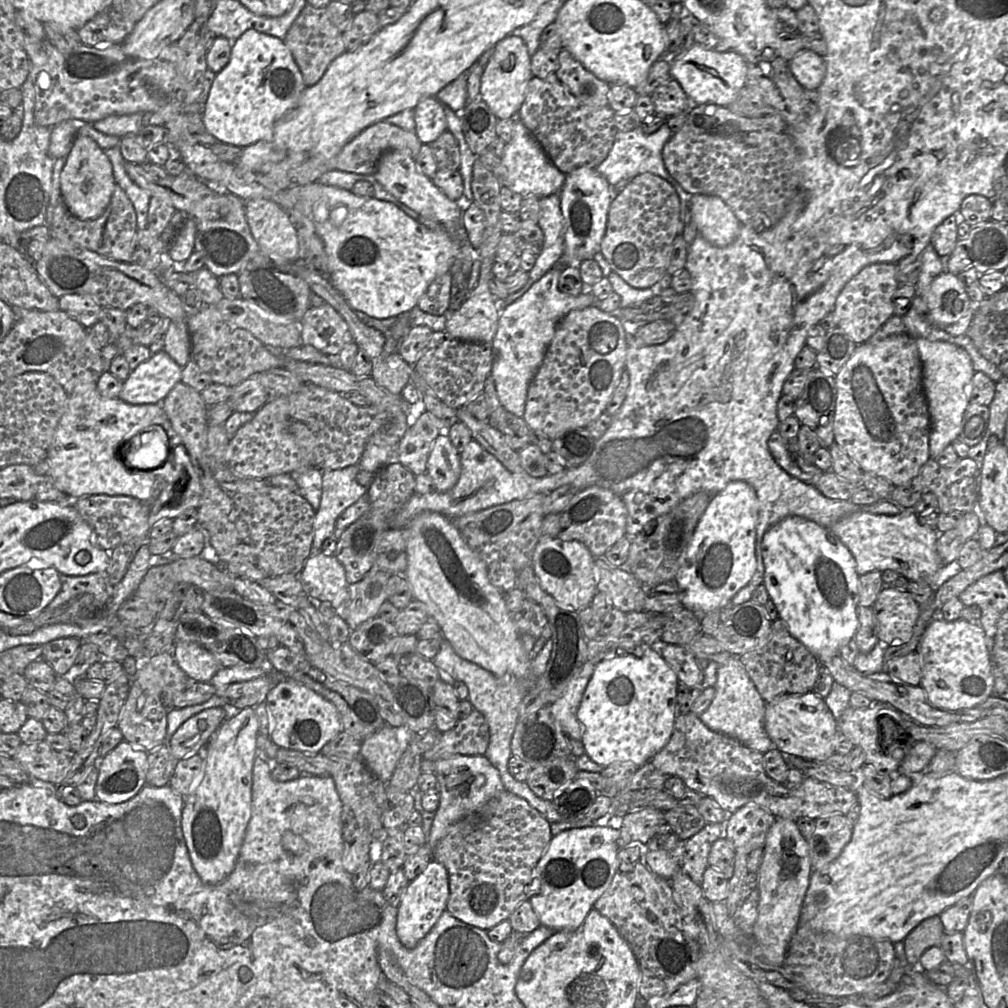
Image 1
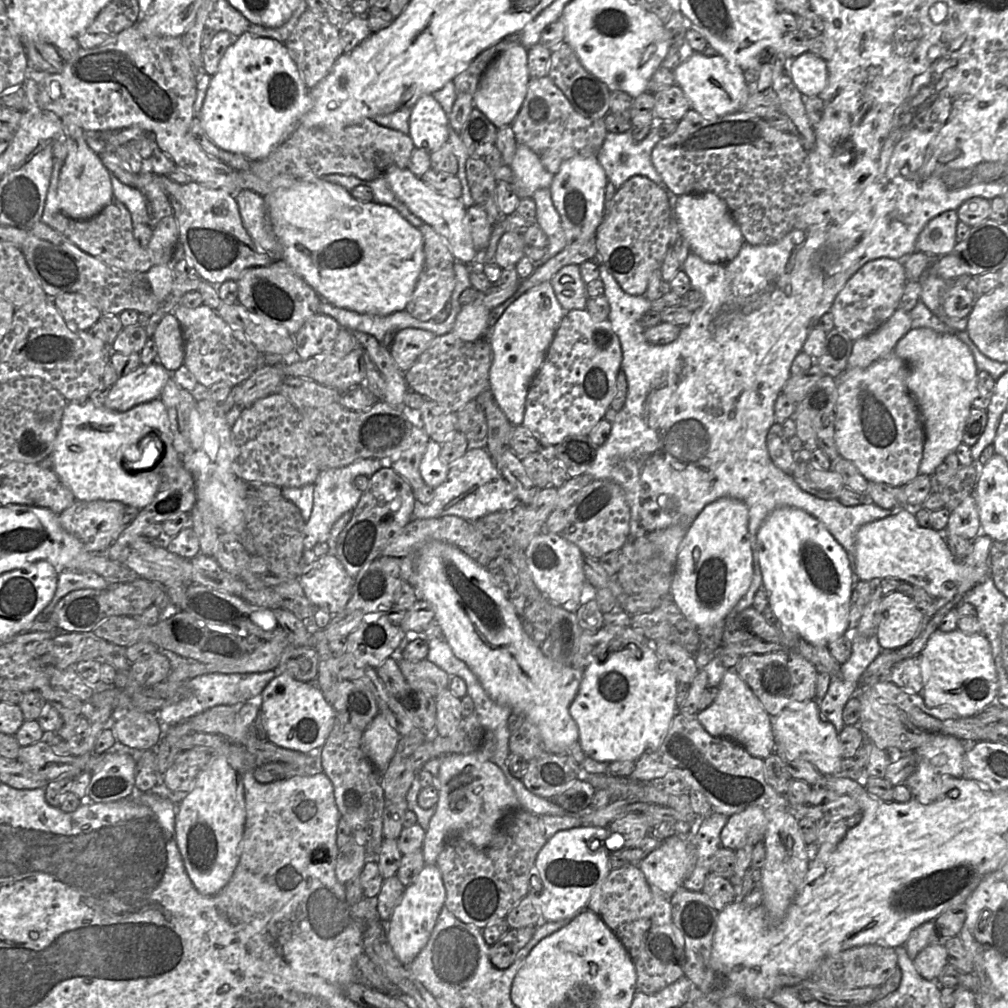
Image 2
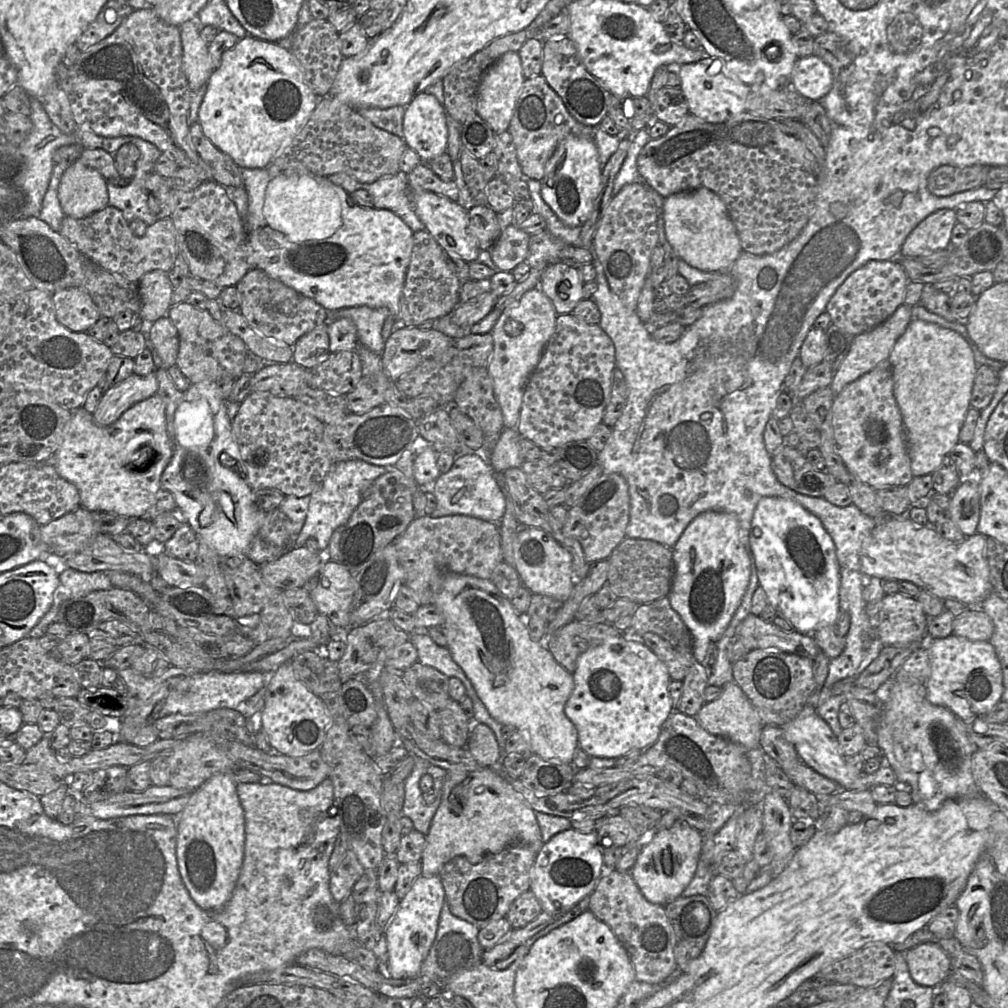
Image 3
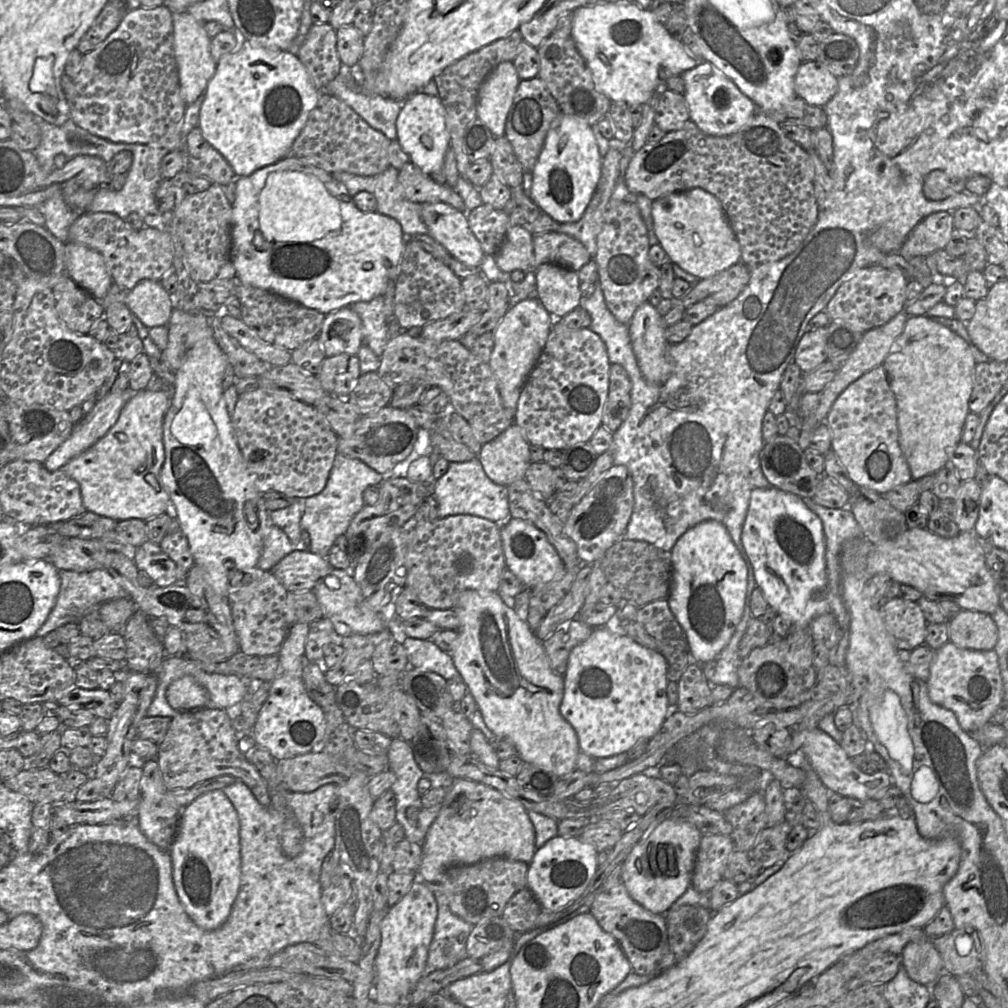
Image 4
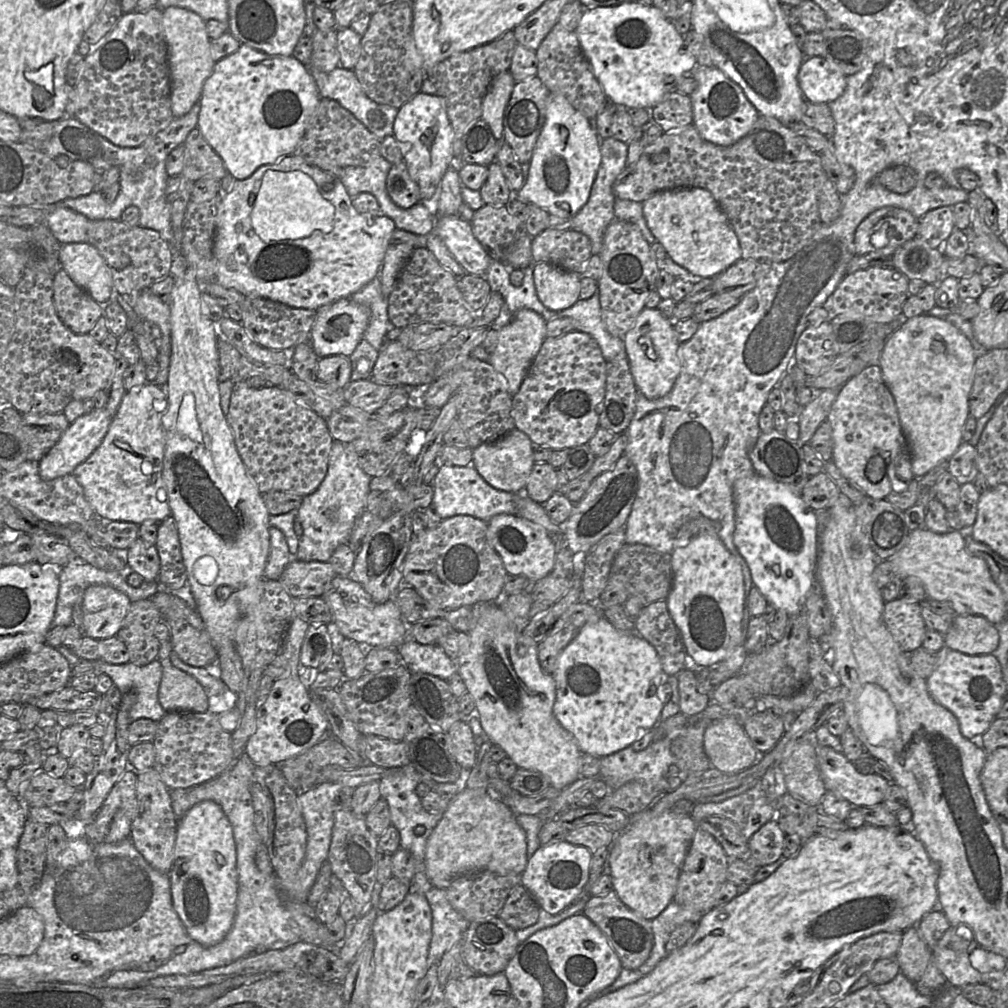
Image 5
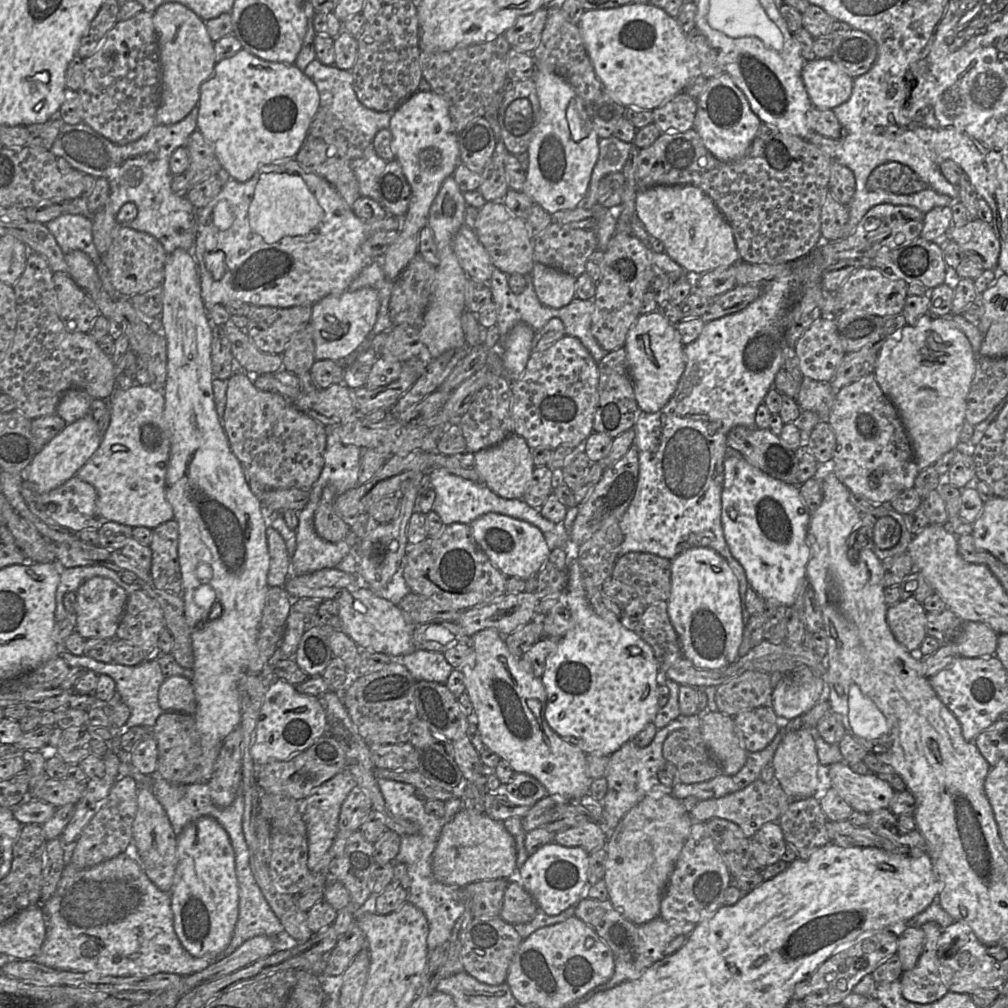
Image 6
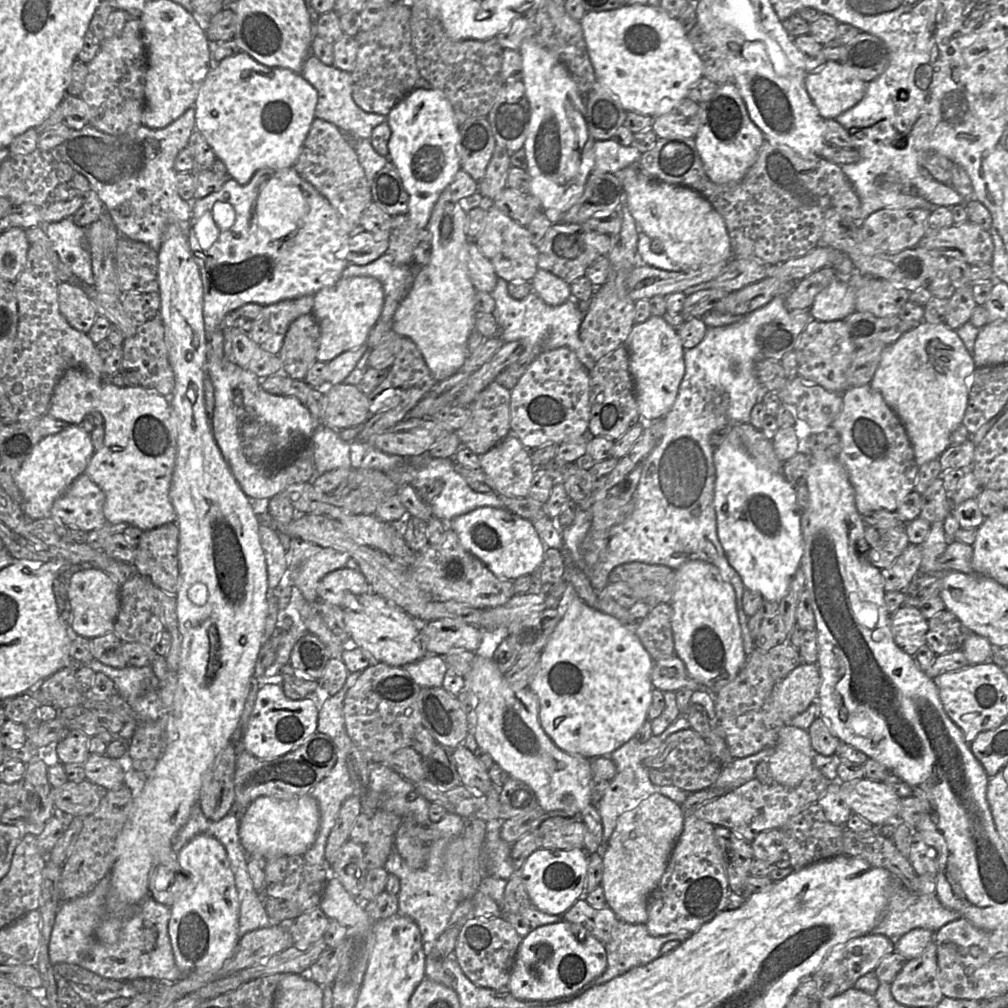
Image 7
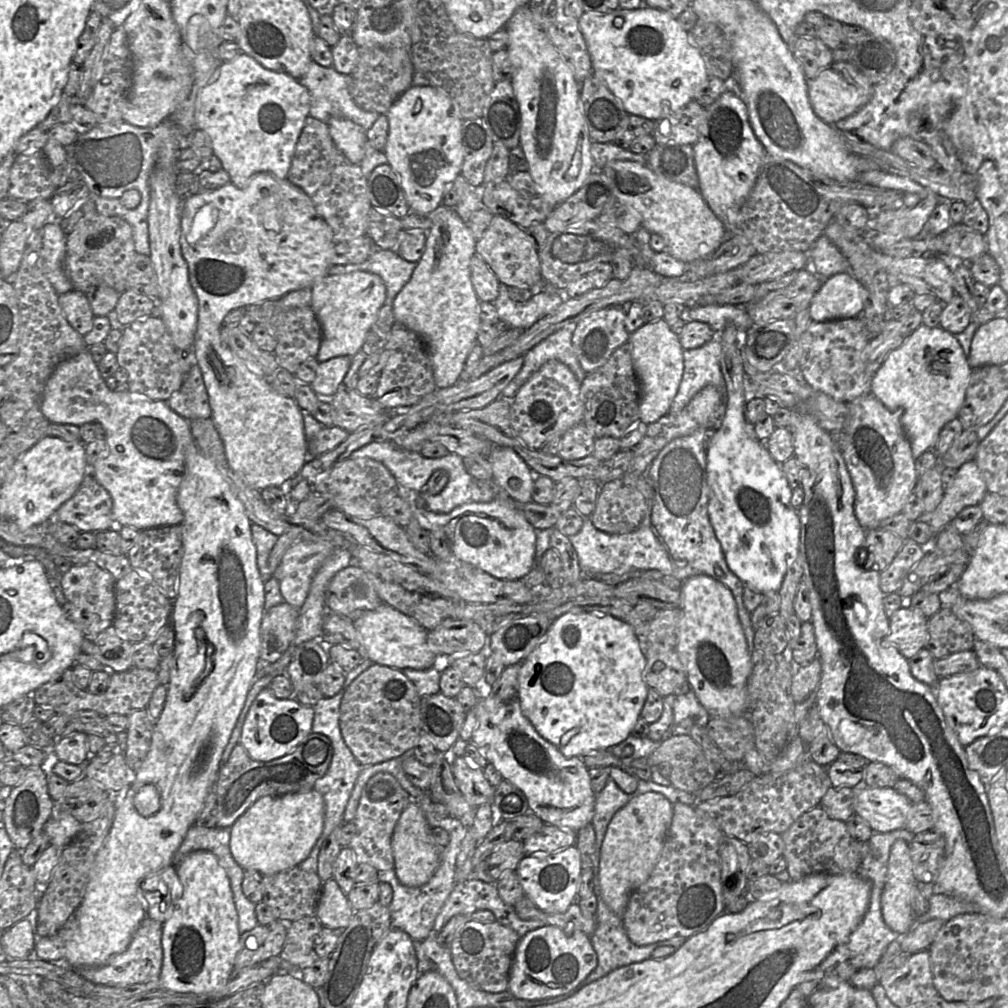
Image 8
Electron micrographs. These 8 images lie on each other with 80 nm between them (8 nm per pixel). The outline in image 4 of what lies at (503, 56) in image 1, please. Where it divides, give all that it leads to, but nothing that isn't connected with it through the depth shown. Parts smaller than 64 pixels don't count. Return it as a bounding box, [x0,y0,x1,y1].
[477,61,520,138]

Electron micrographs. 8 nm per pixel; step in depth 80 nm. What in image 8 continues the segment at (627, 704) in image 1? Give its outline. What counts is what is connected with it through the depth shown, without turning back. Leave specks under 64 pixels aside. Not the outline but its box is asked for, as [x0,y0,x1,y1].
[517,612,649,757]

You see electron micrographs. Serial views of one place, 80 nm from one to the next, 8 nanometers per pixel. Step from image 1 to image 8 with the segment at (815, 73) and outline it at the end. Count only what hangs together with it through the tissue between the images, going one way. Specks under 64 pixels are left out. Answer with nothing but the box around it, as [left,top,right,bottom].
[808,61,874,125]

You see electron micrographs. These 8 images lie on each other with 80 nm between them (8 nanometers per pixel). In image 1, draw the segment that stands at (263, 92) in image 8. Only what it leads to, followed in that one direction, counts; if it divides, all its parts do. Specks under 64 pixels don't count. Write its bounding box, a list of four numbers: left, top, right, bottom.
[202,29,307,148]

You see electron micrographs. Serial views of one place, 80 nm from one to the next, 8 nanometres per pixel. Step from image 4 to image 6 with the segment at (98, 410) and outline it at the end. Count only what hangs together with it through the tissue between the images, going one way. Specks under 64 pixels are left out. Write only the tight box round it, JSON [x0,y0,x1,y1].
[20,415,102,493]

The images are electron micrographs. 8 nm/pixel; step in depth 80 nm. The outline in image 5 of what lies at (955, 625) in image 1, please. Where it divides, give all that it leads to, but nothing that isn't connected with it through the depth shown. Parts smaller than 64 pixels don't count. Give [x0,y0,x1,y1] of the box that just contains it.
[926,648,1007,739]

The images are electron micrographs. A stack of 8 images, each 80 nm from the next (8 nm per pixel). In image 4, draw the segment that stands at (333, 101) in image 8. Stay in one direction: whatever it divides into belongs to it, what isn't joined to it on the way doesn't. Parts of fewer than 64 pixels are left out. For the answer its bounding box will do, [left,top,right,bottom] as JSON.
[323,68,403,139]

